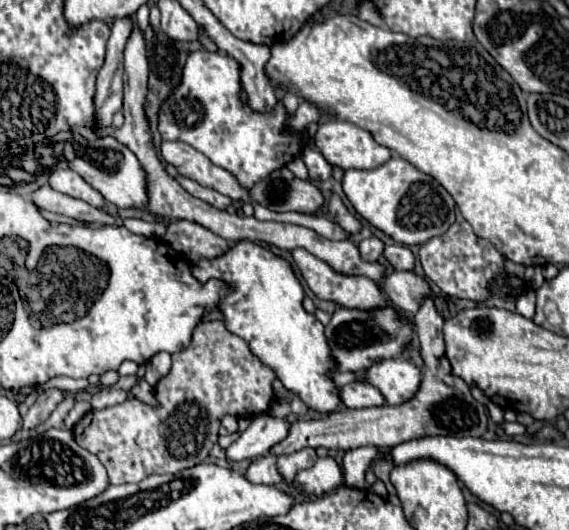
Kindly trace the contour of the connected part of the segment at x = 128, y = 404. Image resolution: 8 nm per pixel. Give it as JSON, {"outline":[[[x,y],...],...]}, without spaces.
{"outline":[[[201,321],[193,331],[189,347],[173,353],[171,357],[173,367],[169,375],[163,377],[155,387],[155,395],[161,401],[159,409],[153,409],[137,401],[135,397],[127,397],[127,401],[115,407],[105,407],[101,411],[91,409],[73,427],[75,441],[83,449],[99,457],[99,461],[107,469],[111,485],[139,483],[149,475],[167,475],[195,467],[205,461],[205,457],[217,443],[219,421],[223,415],[257,415],[269,411],[269,405],[273,401],[271,383],[275,381],[275,371],[271,371],[271,367],[263,367],[263,363],[255,359],[247,343],[225,329],[223,321]]]}

